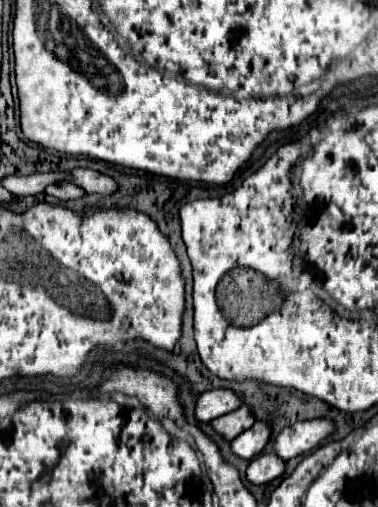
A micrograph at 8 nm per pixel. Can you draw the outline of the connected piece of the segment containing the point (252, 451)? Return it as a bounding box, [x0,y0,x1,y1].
[232,422,272,460]

